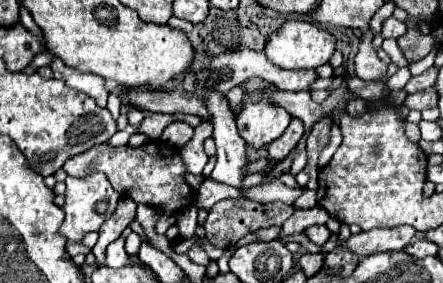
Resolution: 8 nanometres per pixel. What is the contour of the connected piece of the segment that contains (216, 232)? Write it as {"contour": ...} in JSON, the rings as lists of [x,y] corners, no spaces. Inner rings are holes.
{"contour":[[[245,196],[241,198],[227,198],[217,202],[211,210],[209,216],[205,220],[205,234],[207,240],[217,246],[217,248],[229,248],[235,242],[239,242],[243,236],[247,236],[249,232],[255,232],[257,228],[271,228],[271,226],[281,226],[291,214],[293,214],[293,206],[283,204],[283,202],[271,202],[271,204],[259,204],[253,202]]]}

